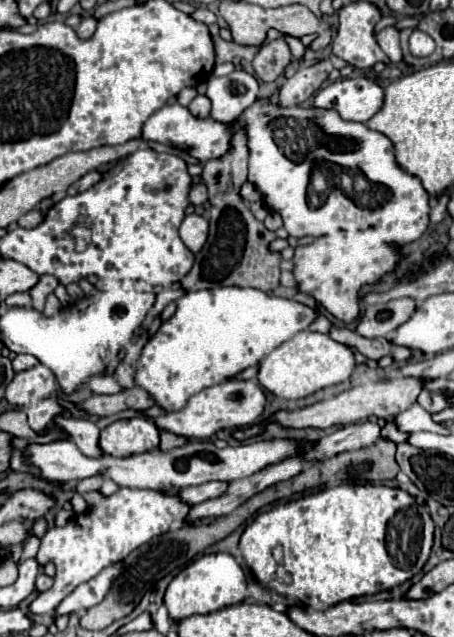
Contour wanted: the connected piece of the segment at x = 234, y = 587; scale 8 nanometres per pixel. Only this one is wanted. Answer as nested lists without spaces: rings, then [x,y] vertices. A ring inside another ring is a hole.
[[[210,553],[196,559],[192,565],[182,569],[166,589],[164,605],[168,607],[168,615],[172,621],[182,621],[190,615],[206,615],[214,613],[222,607],[230,607],[242,603],[246,599],[246,575],[236,559],[228,553]]]

